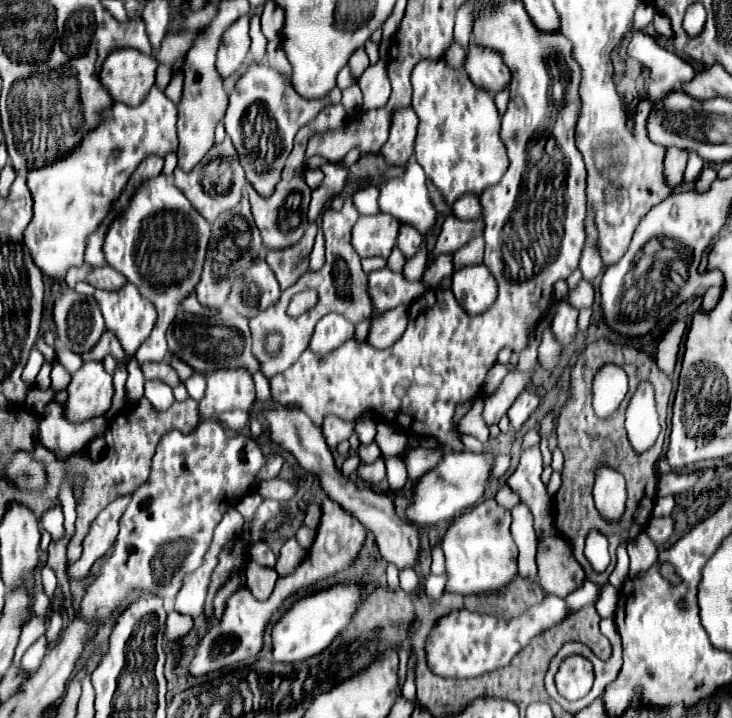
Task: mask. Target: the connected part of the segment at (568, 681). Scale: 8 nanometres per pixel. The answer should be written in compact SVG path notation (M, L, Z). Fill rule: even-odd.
M581 656L565 658L561 664L555 684L563 698L576 701L585 697L591 690L594 682L594 671L592 664Z

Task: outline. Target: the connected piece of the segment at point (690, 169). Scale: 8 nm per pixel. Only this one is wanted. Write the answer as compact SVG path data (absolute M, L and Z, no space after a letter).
M691 154L687 162L687 170L685 170L685 176L689 176L689 182L695 182L697 174L701 172L701 166L703 166L703 160L697 154Z

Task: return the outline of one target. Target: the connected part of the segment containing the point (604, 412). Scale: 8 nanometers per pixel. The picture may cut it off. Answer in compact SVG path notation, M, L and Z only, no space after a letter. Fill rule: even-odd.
M605 364L593 378L593 410L599 418L611 416L627 396L627 374L621 366Z

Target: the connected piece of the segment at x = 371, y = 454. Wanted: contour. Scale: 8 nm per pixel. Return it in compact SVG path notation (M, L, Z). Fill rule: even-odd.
M373 442L373 444L367 444L367 446L359 446L359 450L357 450L357 454L361 456L361 462L373 462L373 460L377 460L377 458L381 458L381 448L377 446L377 442Z

